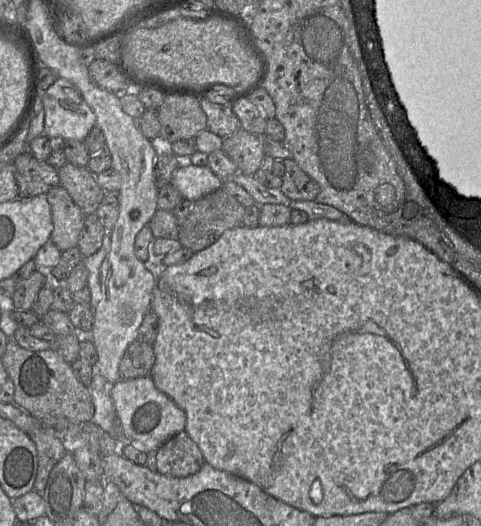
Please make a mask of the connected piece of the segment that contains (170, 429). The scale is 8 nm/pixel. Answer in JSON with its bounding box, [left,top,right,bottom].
[109,376,187,453]

